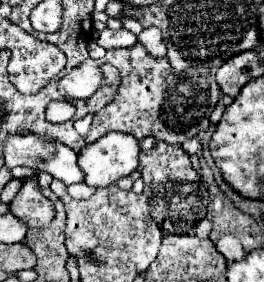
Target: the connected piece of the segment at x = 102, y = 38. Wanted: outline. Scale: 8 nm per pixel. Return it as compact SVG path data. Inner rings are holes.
M104 28L98 36L98 44L106 50L114 50L114 48L128 48L128 46L134 46L136 44L136 36L128 30L110 30L110 28Z

